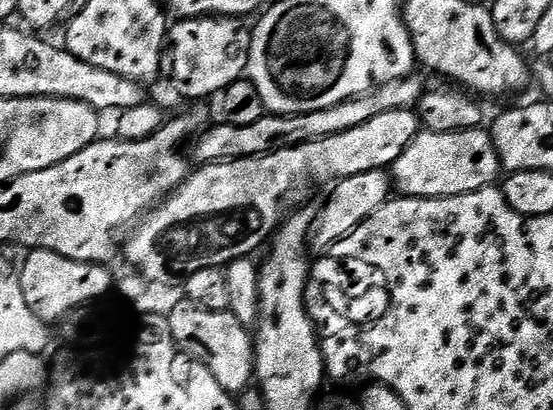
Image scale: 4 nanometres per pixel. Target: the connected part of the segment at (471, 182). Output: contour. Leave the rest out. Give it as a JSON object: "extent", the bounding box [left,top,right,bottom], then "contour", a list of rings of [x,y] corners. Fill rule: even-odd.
{"extent":[391,128,502,200],"contour":[[[468,128],[465,132],[431,132],[422,130],[417,137],[399,154],[399,158],[391,166],[391,180],[402,197],[419,196],[433,200],[437,196],[462,196],[475,190],[496,185],[497,175],[502,175],[501,159],[493,145],[493,137],[481,128]]]}

